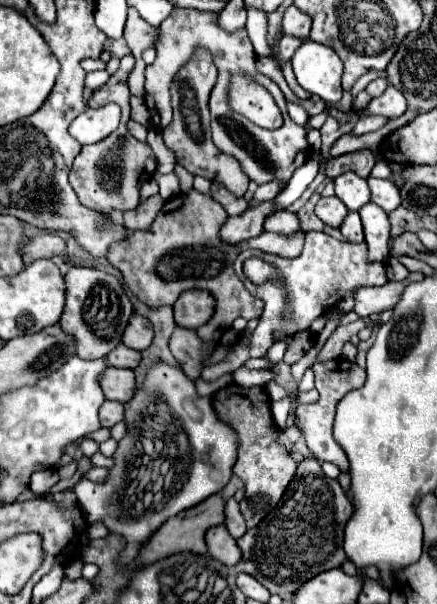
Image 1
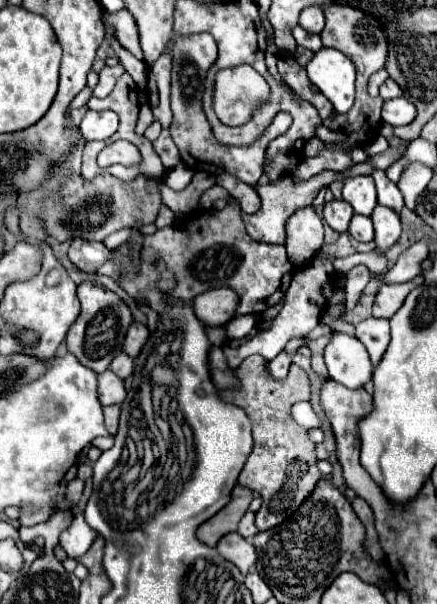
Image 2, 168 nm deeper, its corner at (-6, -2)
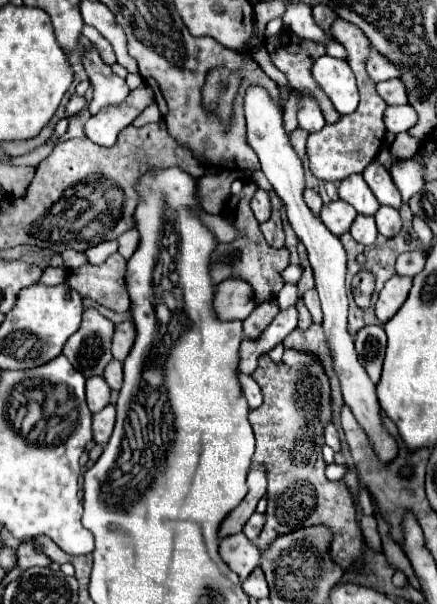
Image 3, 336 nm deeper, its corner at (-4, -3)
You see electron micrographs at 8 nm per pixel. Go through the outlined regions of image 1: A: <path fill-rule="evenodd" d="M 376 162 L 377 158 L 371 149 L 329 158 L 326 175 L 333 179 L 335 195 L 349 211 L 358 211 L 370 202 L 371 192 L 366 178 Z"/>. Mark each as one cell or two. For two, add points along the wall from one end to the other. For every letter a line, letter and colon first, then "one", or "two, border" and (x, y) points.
A: two, border (332, 178), (343, 171), (350, 170), (355, 171), (365, 179)

